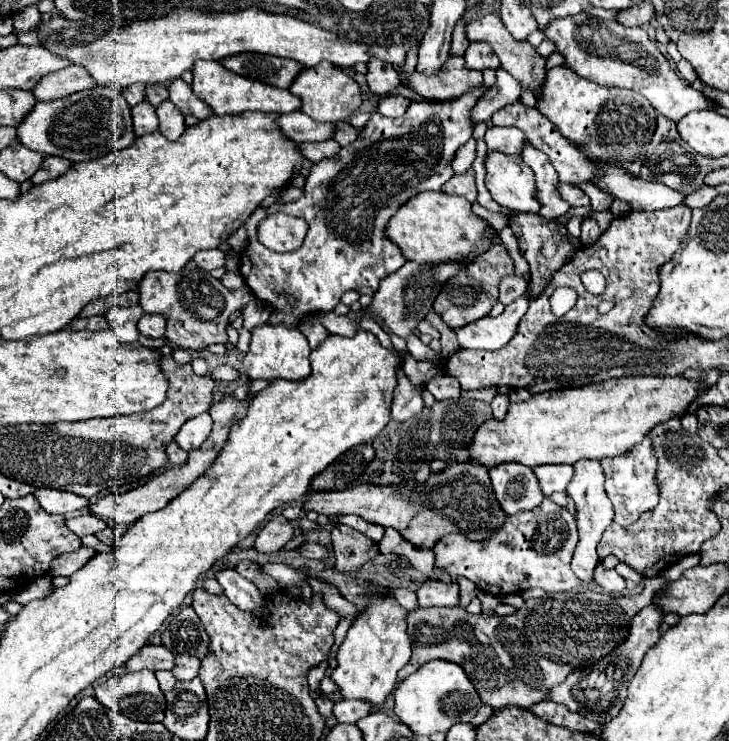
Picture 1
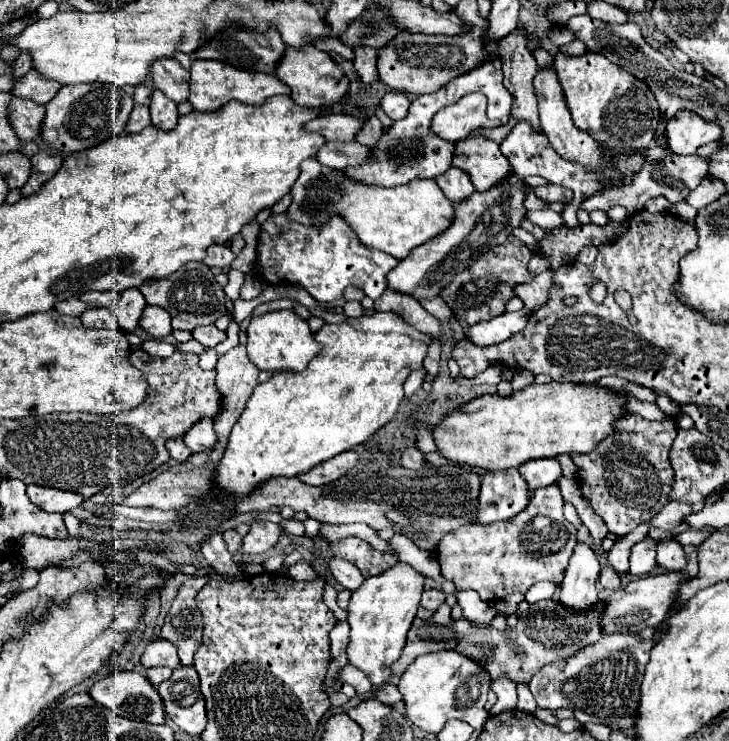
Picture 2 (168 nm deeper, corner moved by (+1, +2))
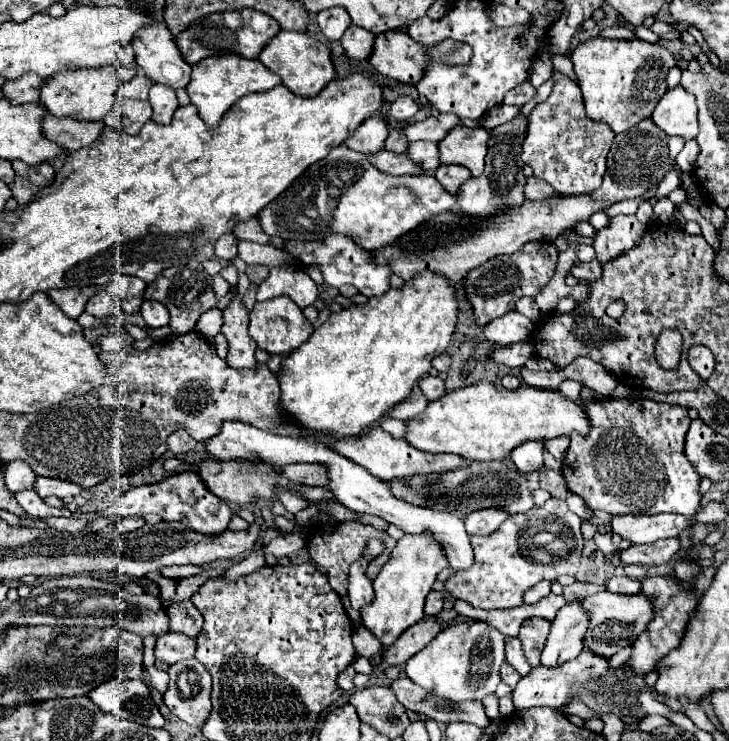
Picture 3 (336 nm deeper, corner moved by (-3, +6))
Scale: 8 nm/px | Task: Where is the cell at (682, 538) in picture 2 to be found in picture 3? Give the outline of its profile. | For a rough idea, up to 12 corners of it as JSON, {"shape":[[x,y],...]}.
{"shape":[[678,538],[622,550],[622,564],[660,566],[678,550]]}

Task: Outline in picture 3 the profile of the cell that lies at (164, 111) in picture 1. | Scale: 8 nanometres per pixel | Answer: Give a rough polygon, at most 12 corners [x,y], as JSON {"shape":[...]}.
{"shape":[[152,84],[148,100],[152,120],[170,124],[178,108],[172,88]]}

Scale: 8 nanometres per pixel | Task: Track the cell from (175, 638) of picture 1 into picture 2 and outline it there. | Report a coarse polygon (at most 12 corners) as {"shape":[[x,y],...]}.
{"shape":[[210,574],[180,586],[160,636],[178,648],[182,666],[202,644],[198,590]]}

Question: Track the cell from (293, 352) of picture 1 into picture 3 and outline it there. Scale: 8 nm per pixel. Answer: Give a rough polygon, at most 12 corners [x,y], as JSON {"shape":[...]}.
{"shape":[[288,298],[256,302],[250,336],[268,354],[290,354],[312,334]]}

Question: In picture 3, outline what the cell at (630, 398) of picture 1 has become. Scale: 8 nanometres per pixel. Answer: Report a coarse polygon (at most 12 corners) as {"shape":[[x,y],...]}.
{"shape":[[478,382],[406,420],[422,452],[504,460],[590,430],[560,392]]}

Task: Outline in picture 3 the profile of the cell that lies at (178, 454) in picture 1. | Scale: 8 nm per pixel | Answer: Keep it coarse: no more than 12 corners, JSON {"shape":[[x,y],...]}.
{"shape":[[176,430],[168,436],[168,450],[188,454],[196,442],[186,430]]}

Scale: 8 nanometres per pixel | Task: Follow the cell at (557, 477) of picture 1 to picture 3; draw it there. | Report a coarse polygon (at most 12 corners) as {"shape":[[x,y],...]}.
{"shape":[[542,442],[520,444],[510,452],[518,470],[534,472],[544,464]]}

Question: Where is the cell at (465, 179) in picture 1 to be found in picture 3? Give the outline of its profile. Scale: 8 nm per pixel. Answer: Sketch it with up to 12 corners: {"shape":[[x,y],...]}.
{"shape":[[446,166],[434,172],[448,192],[456,194],[472,174],[466,166]]}

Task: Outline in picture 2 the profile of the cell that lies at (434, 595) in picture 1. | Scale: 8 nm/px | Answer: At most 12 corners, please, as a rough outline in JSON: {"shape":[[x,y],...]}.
{"shape":[[436,588],[424,590],[420,606],[436,610],[446,594]]}

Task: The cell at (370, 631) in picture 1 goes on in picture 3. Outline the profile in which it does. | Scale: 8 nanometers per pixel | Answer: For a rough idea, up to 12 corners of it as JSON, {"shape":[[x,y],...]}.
{"shape":[[430,532],[404,534],[374,580],[364,626],[390,646],[424,618],[450,564]]}

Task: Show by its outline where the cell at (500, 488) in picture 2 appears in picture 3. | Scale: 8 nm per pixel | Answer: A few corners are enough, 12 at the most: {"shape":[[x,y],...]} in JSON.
{"shape":[[504,510],[466,516],[466,532],[488,536],[504,520]]}

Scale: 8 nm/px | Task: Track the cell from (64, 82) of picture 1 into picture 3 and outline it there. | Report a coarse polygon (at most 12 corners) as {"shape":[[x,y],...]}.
{"shape":[[30,72],[2,86],[14,106],[38,102],[42,82]]}

